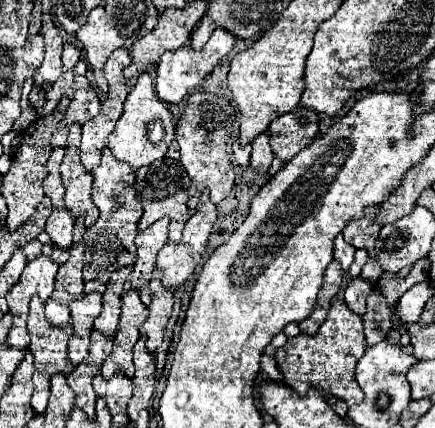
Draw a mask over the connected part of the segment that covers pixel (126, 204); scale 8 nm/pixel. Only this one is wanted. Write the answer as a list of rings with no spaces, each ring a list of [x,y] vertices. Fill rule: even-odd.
[[[103,149],[101,163],[93,173],[93,201],[99,207],[99,219],[93,227],[89,227],[83,235],[85,243],[85,253],[83,253],[83,279],[85,281],[101,281],[109,283],[109,277],[113,271],[119,267],[127,267],[135,263],[135,235],[137,231],[137,221],[143,213],[141,203],[137,201],[133,183],[135,183],[135,173],[129,165],[117,161],[109,149]]]

